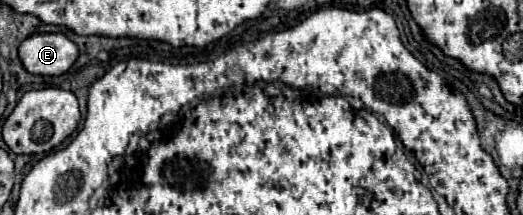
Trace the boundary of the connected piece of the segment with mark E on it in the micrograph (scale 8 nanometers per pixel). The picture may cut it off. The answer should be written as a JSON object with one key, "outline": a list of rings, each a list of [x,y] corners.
{"outline":[[[34,34],[20,48],[20,60],[30,74],[60,76],[78,58],[78,48],[64,34]]]}

